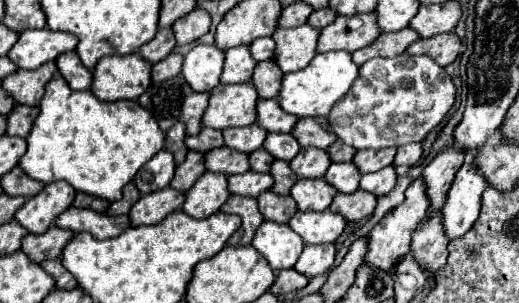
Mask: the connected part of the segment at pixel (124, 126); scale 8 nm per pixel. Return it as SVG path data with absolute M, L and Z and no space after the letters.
M54 76L46 84L46 92L38 106L38 116L32 124L32 130L26 138L28 148L26 154L18 160L18 166L34 180L42 184L52 184L58 180L66 180L74 190L84 194L116 202L122 196L122 188L136 176L136 172L164 148L164 132L158 128L154 116L144 110L136 100L118 100L118 102L102 102L92 96L90 90L74 92L68 88L62 76Z

